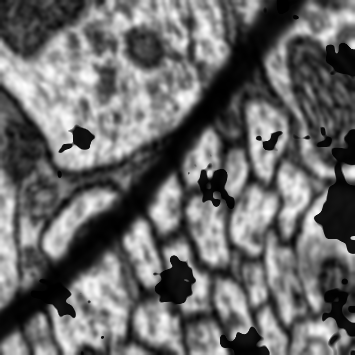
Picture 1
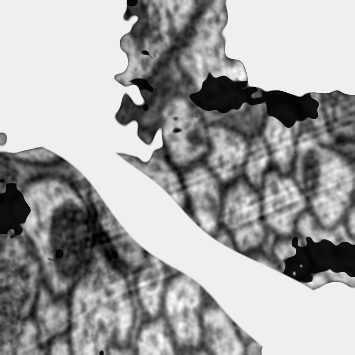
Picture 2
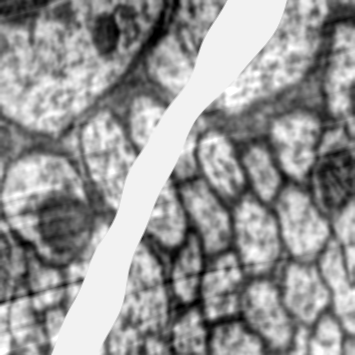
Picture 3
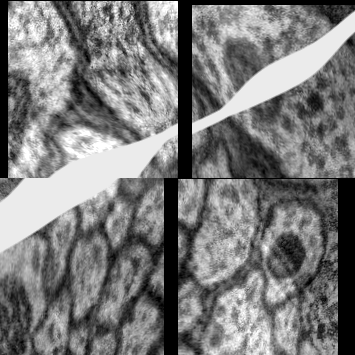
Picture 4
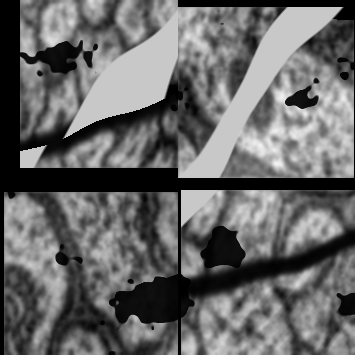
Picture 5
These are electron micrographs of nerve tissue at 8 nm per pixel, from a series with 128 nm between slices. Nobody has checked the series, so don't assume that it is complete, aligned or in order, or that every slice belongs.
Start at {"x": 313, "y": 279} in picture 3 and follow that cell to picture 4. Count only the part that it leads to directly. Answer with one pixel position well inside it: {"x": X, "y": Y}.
{"x": 79, "y": 336}

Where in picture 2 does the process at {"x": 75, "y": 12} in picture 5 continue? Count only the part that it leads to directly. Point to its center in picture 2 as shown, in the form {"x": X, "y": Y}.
{"x": 326, "y": 178}

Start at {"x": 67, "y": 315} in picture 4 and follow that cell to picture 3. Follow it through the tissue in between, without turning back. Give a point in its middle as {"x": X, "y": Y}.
{"x": 354, "y": 305}

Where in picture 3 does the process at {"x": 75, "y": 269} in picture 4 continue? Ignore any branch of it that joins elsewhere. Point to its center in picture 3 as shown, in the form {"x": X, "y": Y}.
{"x": 303, "y": 230}

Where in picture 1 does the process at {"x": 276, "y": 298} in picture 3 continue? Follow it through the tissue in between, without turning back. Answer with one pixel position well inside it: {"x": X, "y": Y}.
{"x": 230, "y": 303}

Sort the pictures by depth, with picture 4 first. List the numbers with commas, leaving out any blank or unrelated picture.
4, 5, 1, 2, 3

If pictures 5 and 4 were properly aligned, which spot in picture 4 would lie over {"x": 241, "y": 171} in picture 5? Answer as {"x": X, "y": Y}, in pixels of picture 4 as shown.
{"x": 252, "y": 159}

